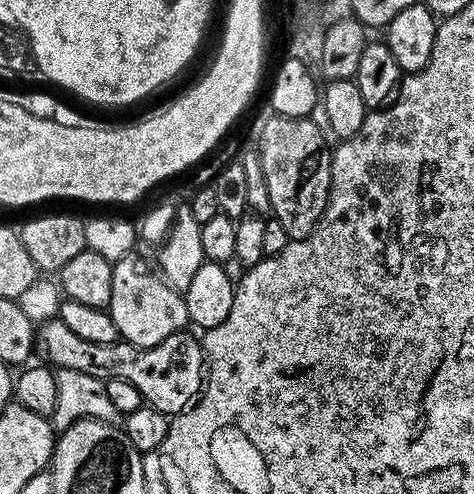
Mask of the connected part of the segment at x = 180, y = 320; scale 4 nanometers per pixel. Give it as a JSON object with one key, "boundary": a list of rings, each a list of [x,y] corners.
{"boundary":[[[137,254],[123,256],[121,260],[115,261],[112,265],[112,289],[110,290],[110,302],[107,309],[114,318],[114,326],[118,326],[121,337],[127,343],[138,346],[139,348],[149,348],[158,346],[170,334],[185,331],[189,327],[190,321],[187,314],[186,302],[183,295],[175,292],[171,286],[160,275],[159,271],[154,270]]]}

